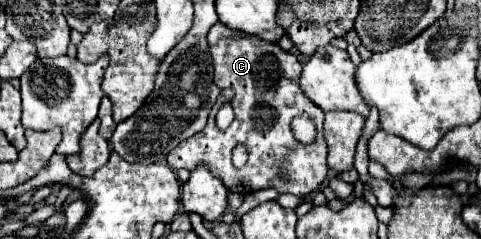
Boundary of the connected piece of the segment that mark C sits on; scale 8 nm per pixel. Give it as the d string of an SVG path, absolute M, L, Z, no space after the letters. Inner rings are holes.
M222 22L210 28L206 40L214 60L214 84L220 90L232 90L234 96L230 100L226 96L218 98L218 102L212 106L206 128L196 136L182 140L166 156L168 164L176 170L192 170L196 164L208 164L208 168L212 168L212 174L224 182L226 190L236 194L250 194L270 186L274 186L278 192L296 196L314 192L324 182L328 172L328 148L322 136L324 112L300 90L300 60L274 42L232 30ZM224 104L230 104L234 108L234 122L228 130L218 130L216 112ZM302 114L312 118L316 124L316 138L310 144L298 142L292 132L292 120ZM240 142L248 148L248 162L242 168L236 168L232 164L232 148Z

